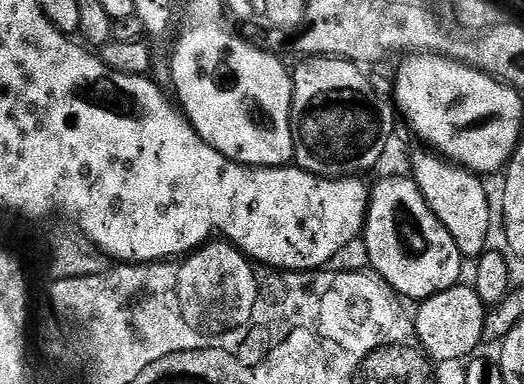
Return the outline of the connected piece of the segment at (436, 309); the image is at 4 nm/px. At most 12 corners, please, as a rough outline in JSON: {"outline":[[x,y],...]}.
{"outline":[[473,286],[421,301],[414,325],[431,361],[477,353],[488,305]]}

